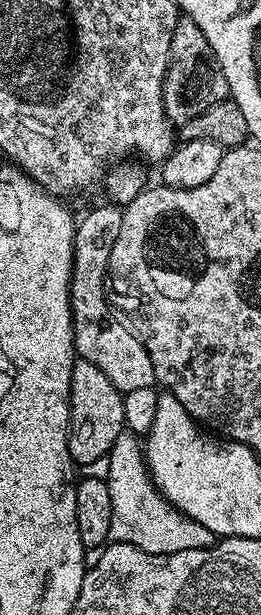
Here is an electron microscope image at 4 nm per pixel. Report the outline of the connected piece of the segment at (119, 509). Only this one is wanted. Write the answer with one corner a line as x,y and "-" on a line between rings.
123,433
116,437
116,445
112,445
105,467
104,478
112,497
110,543
127,543
136,549
144,549
144,553
149,555
171,555
214,546
216,537
212,532
170,506
158,494
158,488
150,478
150,470
146,468
146,456
139,436

